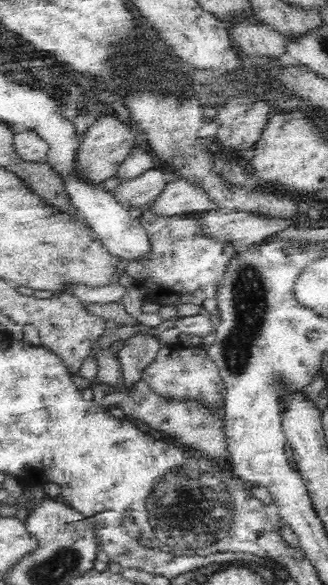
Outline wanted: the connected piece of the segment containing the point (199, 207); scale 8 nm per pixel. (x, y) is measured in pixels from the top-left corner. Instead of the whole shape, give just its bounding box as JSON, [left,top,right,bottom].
[147,178,212,218]

